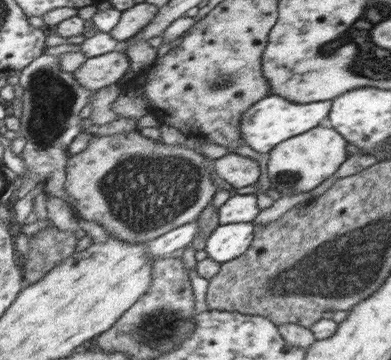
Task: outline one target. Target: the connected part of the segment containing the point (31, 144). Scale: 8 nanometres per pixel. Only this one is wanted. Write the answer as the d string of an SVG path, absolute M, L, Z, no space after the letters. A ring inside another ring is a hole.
M43 54L33 60L26 68L21 70L19 85L24 89L23 114L20 119L19 133L26 139L25 149L22 157L26 161L29 168L29 177L36 179L37 182L48 180L50 184L46 186L46 192L50 192L52 196L58 198L68 198L68 191L65 187L67 181L67 164L68 164L68 146L72 144L72 140L80 134L82 130L83 120L80 118L80 112L90 104L95 92L81 86L73 73L66 72L61 65L61 55Z

